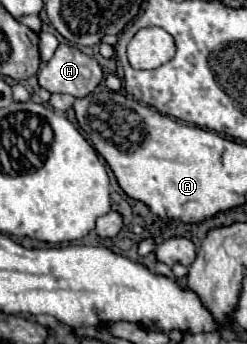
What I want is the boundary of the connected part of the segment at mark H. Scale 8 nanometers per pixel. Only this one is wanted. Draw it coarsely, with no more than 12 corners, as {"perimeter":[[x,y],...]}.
{"perimeter":[[59,44],[37,74],[51,94],[89,96],[103,80],[99,62]]}

